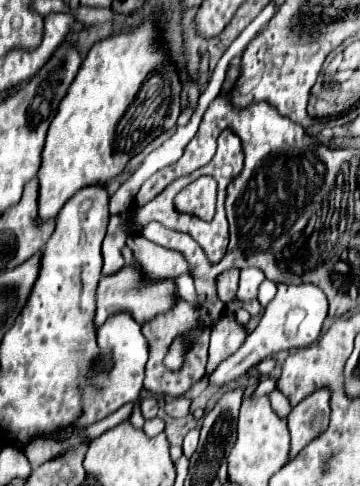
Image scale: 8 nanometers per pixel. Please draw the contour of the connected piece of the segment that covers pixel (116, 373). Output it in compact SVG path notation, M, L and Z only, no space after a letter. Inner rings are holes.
M116 313L102 327L98 327L96 333L98 333L98 345L100 347L110 345L114 367L112 367L112 371L110 371L108 377L100 375L102 371L96 371L94 377L92 377L92 381L88 381L88 389L84 389L84 417L80 417L80 423L76 423L76 425L92 425L92 423L104 419L106 415L114 413L116 409L120 409L124 403L136 401L136 397L138 397L138 393L142 389L142 381L144 381L144 365L148 361L148 341L142 335L140 323L132 321L132 317L128 313Z

